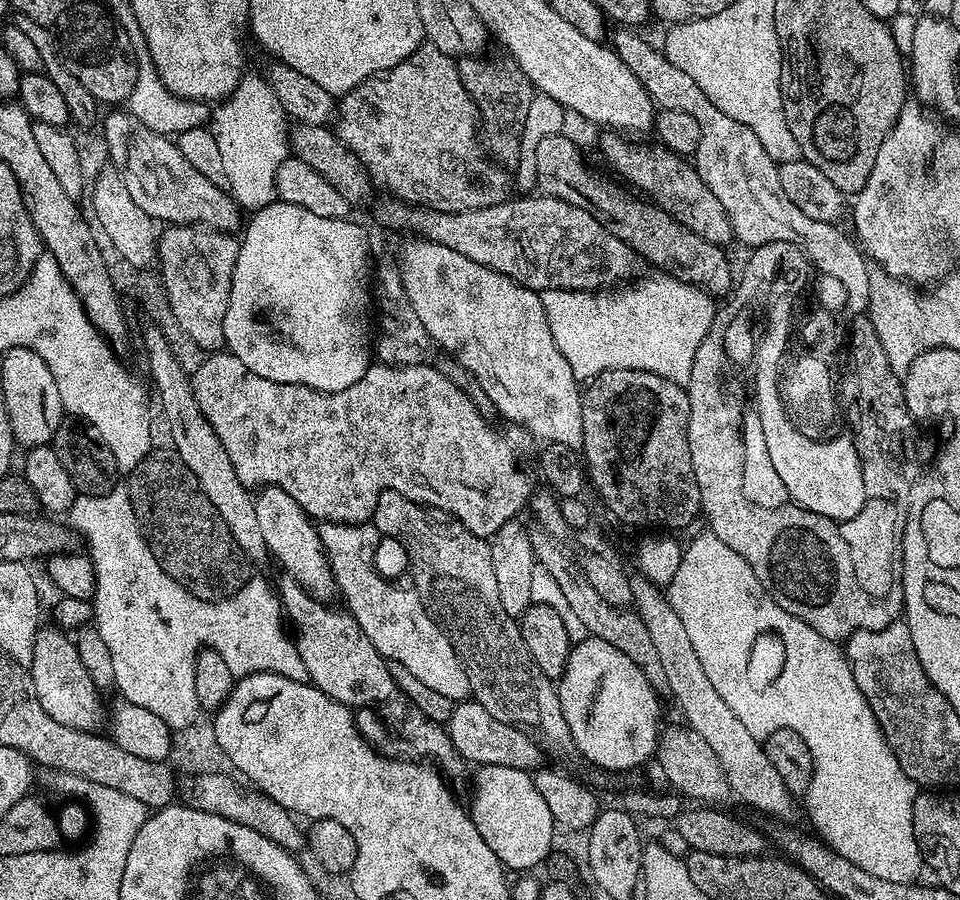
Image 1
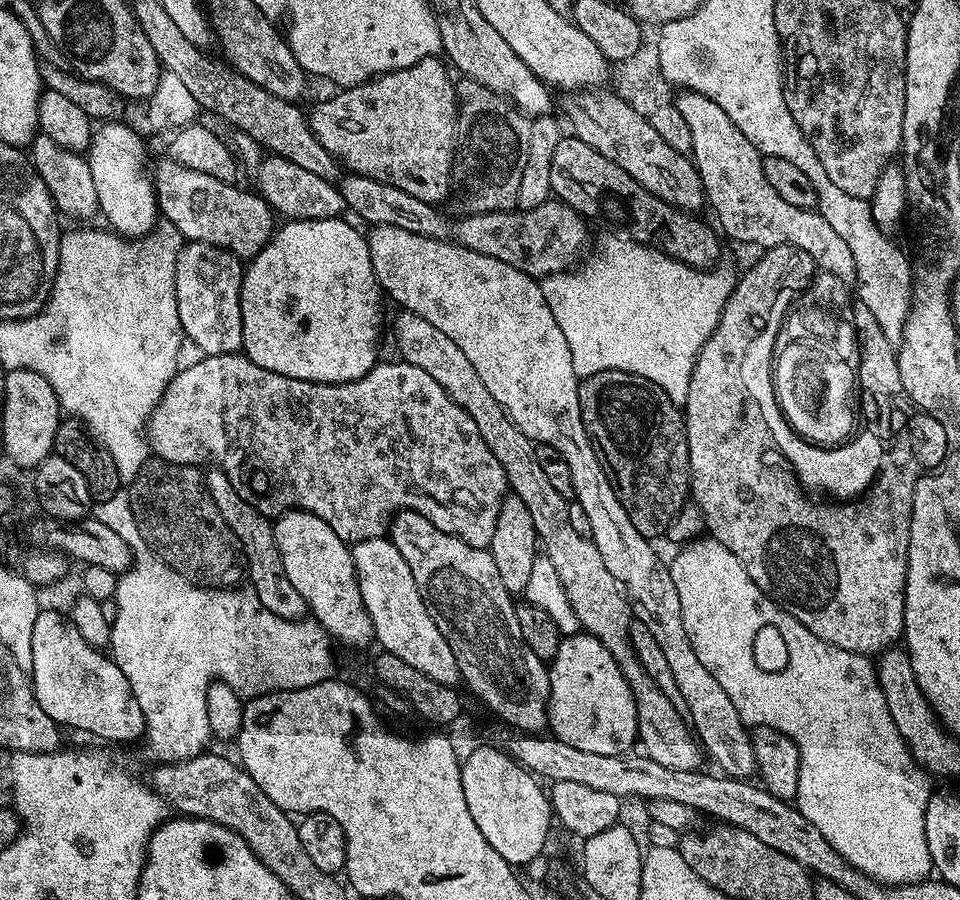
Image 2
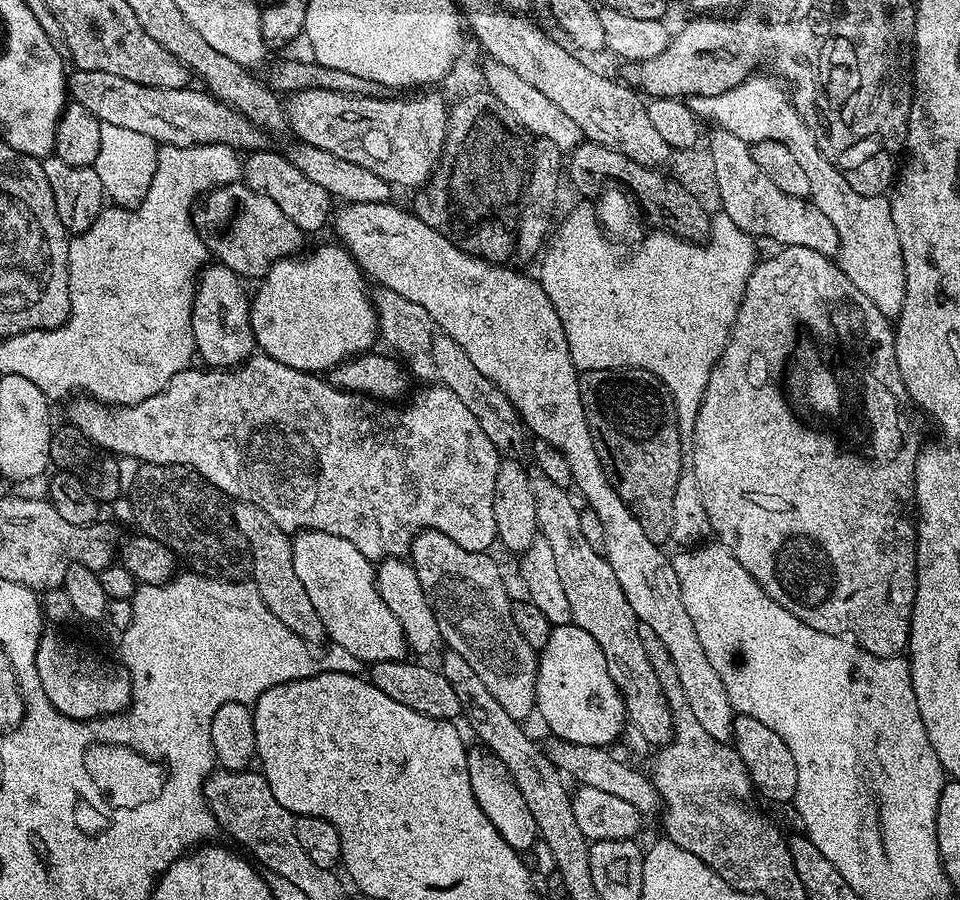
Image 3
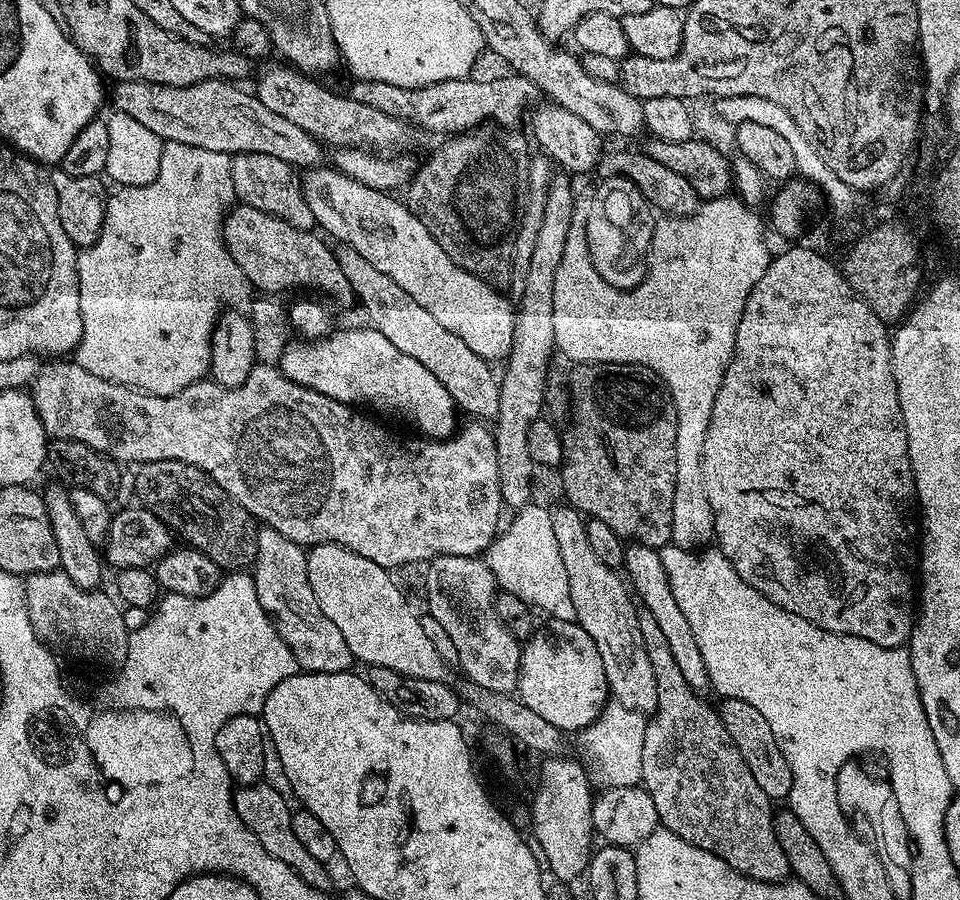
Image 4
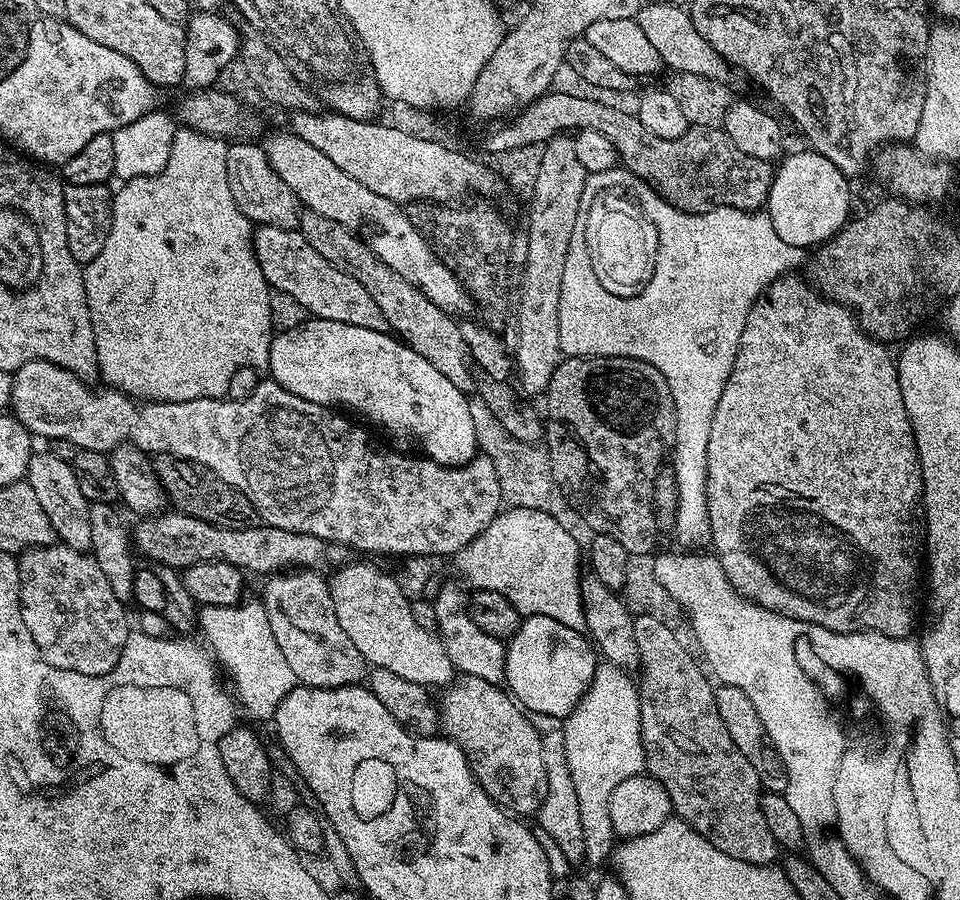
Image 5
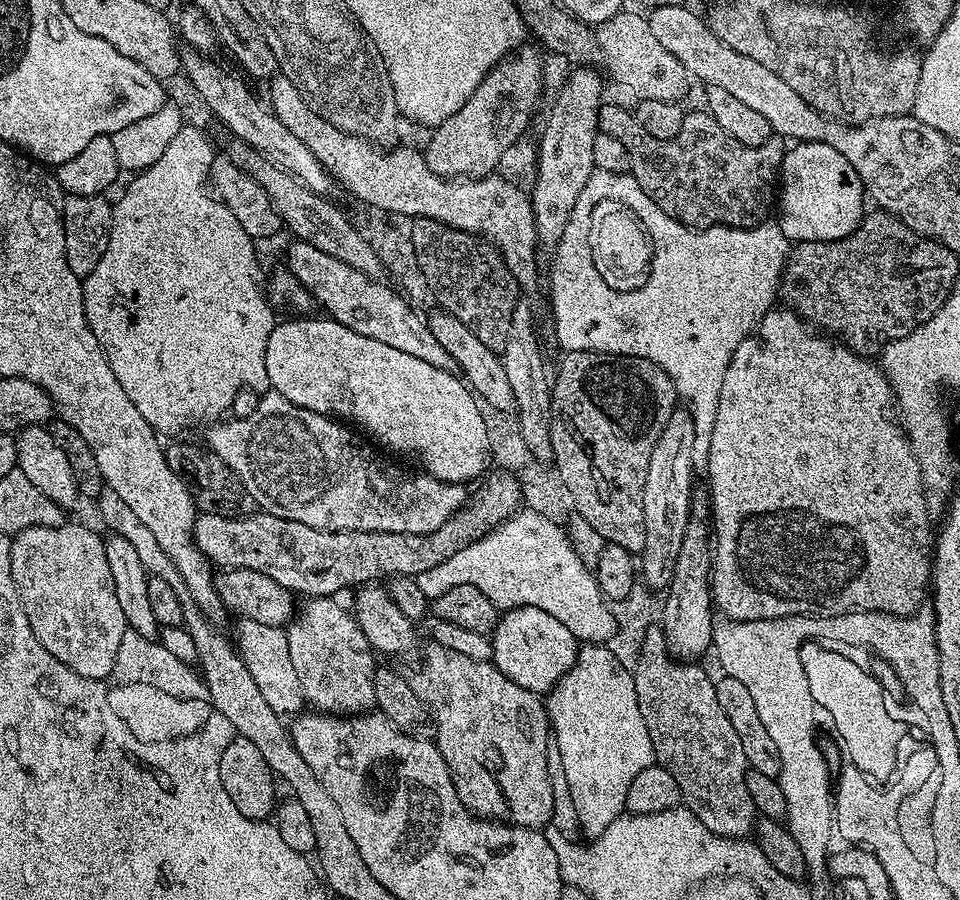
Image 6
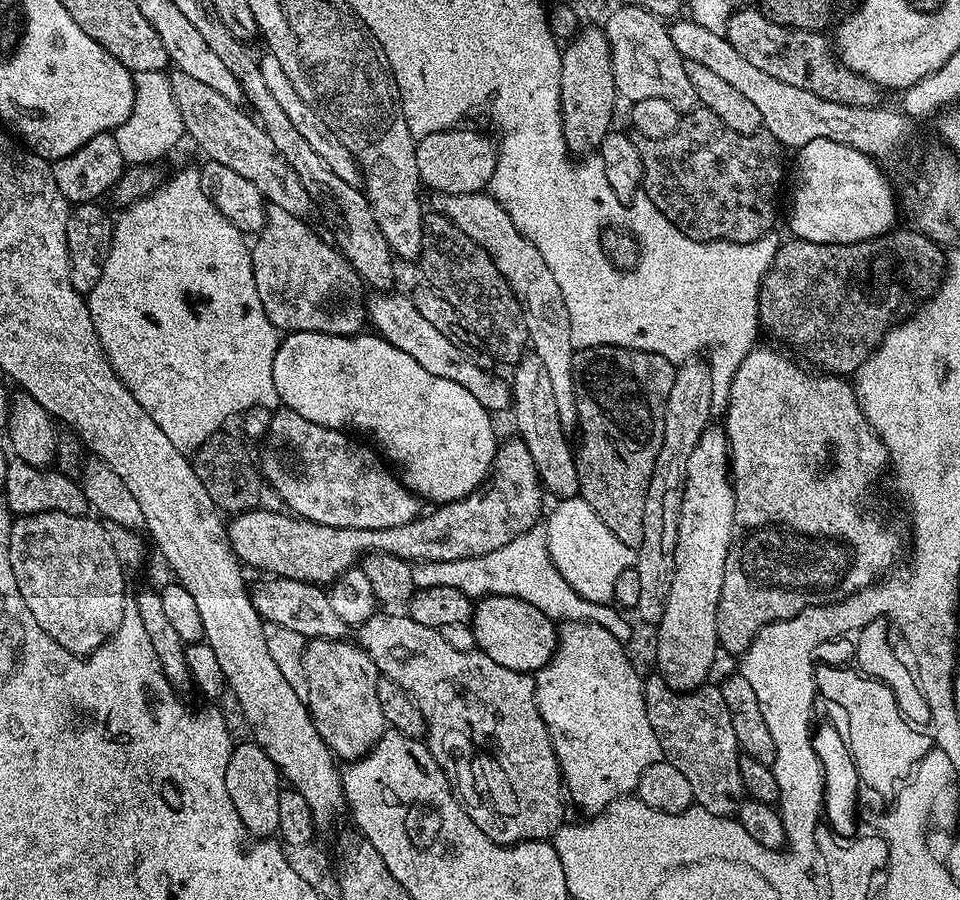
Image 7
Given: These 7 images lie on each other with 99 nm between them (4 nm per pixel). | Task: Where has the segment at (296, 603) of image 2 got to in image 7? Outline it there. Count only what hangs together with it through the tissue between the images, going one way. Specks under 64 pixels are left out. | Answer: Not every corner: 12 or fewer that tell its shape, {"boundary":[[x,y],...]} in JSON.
{"boundary":[[308,640],[308,713],[332,755],[365,756],[386,731],[372,659]]}

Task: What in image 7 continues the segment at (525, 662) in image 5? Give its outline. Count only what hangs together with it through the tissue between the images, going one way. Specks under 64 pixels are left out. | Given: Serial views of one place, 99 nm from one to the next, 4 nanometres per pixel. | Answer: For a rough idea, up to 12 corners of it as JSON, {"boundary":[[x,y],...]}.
{"boundary":[[522,598],[477,599],[476,648],[535,674],[556,653],[557,621]]}

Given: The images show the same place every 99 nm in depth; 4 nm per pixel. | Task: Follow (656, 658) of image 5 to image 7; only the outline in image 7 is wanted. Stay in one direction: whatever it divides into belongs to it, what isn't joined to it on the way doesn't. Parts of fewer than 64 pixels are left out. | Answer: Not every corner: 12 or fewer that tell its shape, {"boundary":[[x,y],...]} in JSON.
{"boundary":[[643,677],[646,718],[693,801],[735,817],[746,793],[719,686]]}

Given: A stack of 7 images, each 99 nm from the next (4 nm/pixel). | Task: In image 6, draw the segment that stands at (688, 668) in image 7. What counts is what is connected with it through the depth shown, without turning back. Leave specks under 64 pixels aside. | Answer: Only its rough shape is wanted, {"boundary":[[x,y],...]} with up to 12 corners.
{"boundary":[[693,499],[662,600],[668,652],[712,648],[710,504]]}

